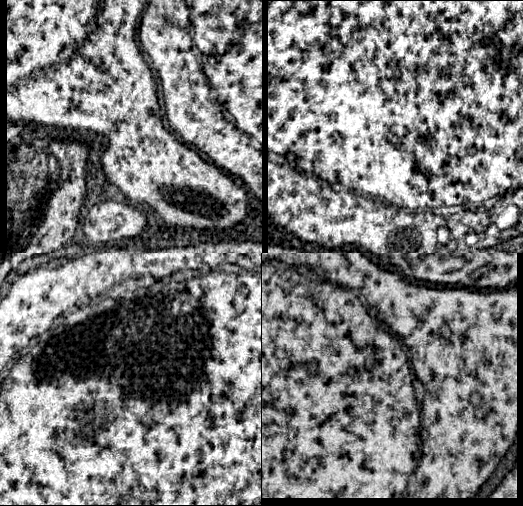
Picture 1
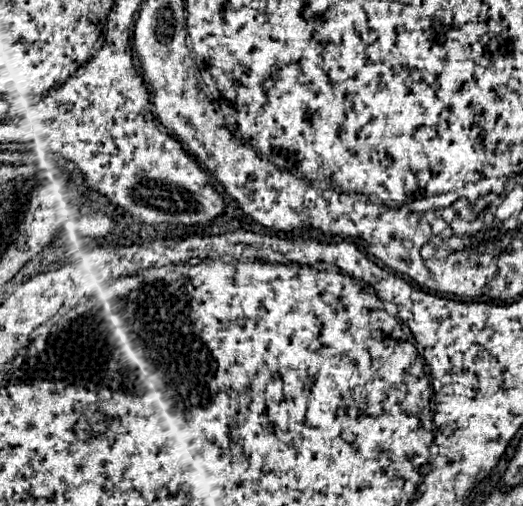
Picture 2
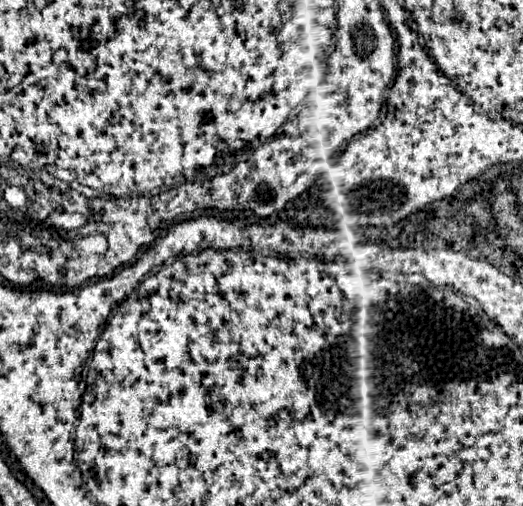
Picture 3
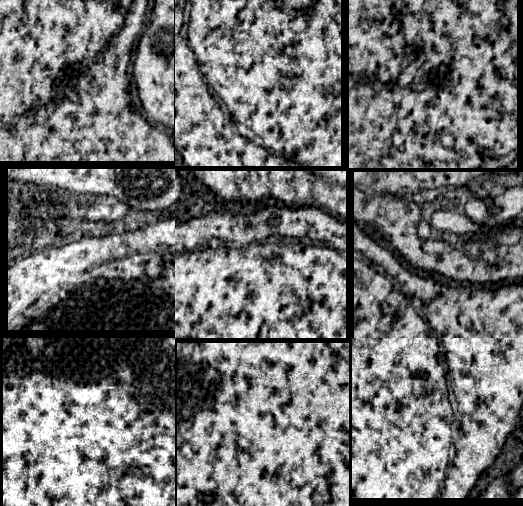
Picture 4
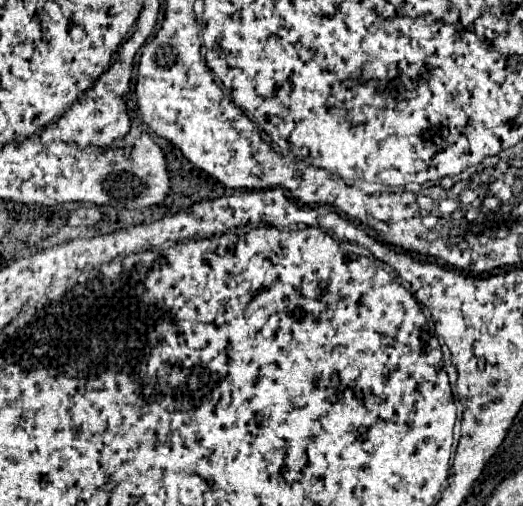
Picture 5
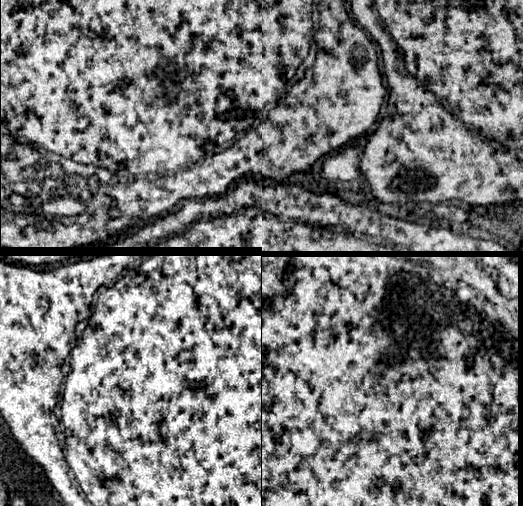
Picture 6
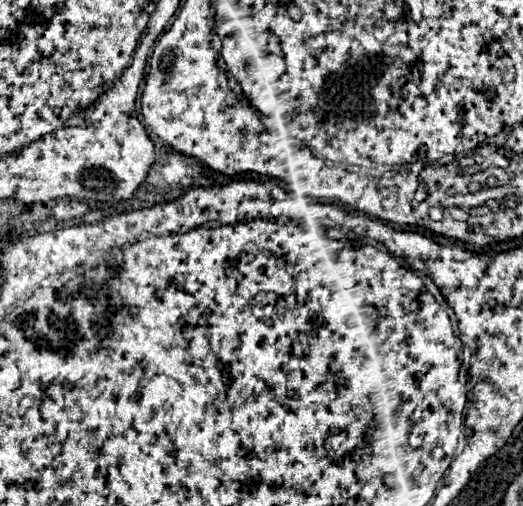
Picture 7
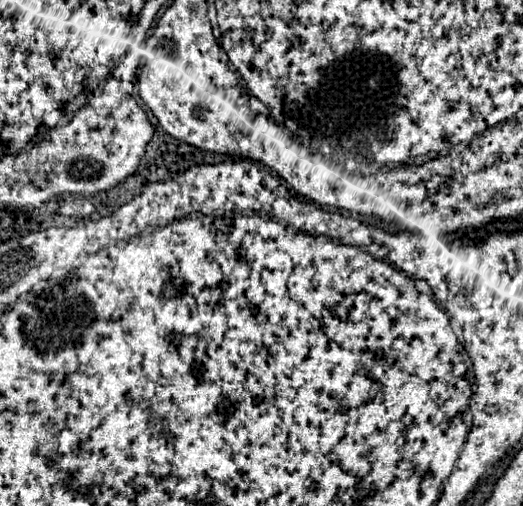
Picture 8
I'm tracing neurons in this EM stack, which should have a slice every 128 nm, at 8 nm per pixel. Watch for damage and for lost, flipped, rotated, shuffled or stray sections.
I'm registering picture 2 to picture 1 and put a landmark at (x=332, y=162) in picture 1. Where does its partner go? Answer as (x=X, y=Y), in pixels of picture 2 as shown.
(x=321, y=166)

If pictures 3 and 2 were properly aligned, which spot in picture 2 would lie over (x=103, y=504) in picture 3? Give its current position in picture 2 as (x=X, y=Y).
(x=412, y=502)

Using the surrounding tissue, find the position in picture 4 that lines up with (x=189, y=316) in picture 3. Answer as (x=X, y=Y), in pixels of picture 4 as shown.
(x=331, y=325)

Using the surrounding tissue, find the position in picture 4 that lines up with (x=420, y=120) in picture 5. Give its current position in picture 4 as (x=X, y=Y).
(x=413, y=119)

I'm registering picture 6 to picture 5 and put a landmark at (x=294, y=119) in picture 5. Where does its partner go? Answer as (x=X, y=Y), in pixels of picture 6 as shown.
(x=228, y=113)

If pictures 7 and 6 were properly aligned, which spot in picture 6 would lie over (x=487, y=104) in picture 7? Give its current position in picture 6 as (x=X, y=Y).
(x=33, y=99)

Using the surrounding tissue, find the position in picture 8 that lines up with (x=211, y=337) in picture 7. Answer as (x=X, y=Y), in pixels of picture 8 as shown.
(x=213, y=342)

